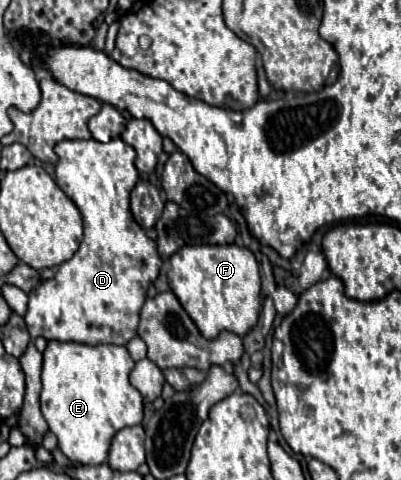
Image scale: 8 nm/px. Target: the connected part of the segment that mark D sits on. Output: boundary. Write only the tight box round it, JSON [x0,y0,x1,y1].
[24,138,162,346]

